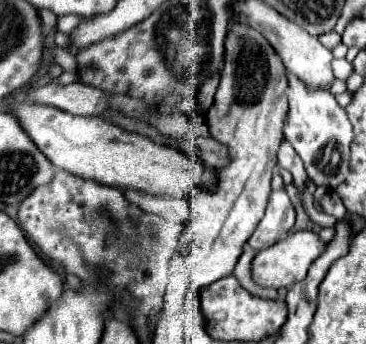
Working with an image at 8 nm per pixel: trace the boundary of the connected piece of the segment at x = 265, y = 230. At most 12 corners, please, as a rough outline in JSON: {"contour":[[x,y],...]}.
{"contour":[[284,186],[272,190],[266,216],[248,244],[264,250],[296,222]]}

